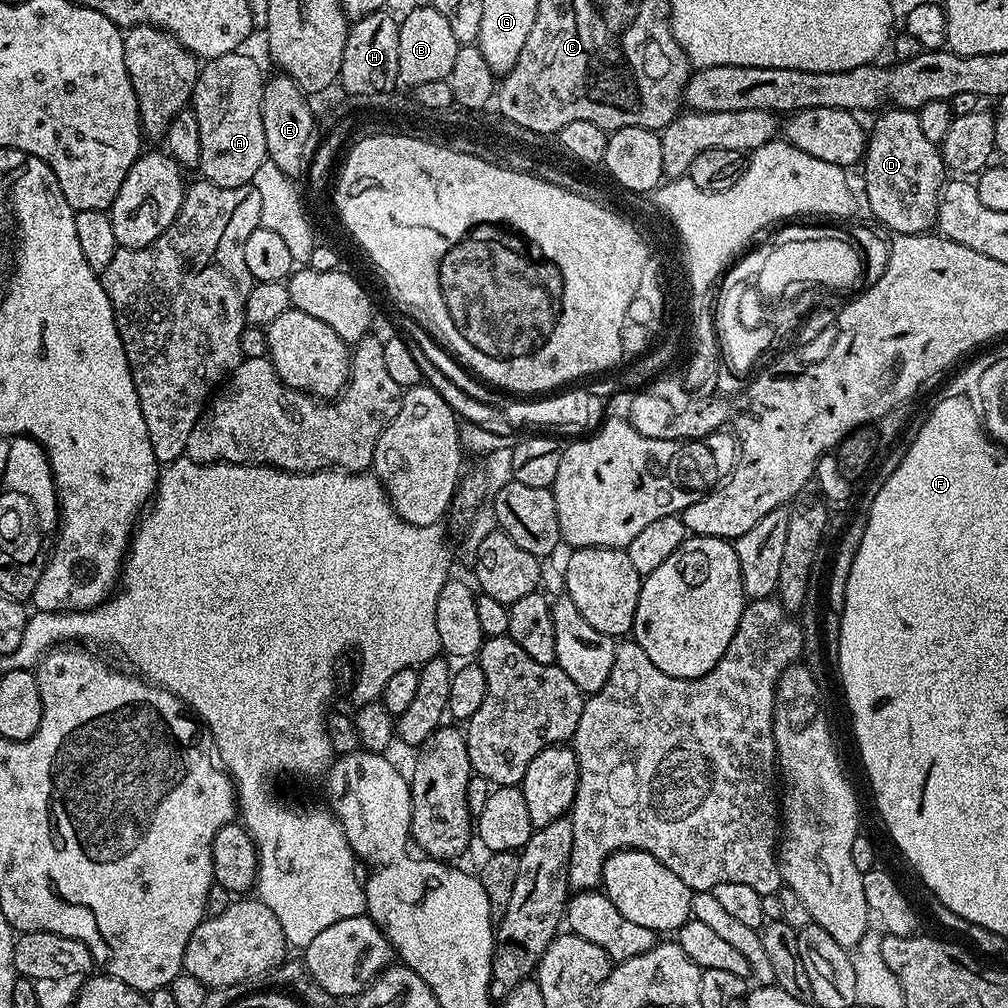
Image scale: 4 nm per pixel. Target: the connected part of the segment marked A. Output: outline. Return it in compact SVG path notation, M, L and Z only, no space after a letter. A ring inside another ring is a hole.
M237 50L205 61L190 101L201 131L199 175L223 189L251 183L258 168L268 160L261 116L266 78L259 64L250 55L242 53Z

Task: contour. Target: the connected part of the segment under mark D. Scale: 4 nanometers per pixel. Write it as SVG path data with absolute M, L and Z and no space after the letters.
M884 128L871 129L866 140L862 169L864 168L864 196L868 199L868 208L872 216L880 224L889 228L889 233L898 235L918 235L927 233L936 223L940 190L946 183L946 165L941 149L929 140L888 140L888 132Z

